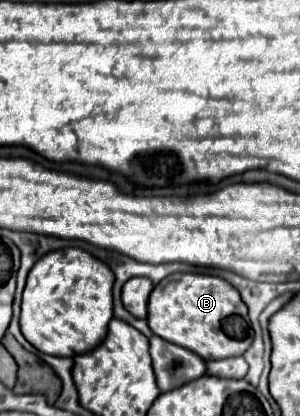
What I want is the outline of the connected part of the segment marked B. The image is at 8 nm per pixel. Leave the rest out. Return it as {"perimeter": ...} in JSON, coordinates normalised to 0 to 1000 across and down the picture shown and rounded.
{"perimeter":[[[583,656],[543,671],[497,714],[490,776],[523,810],[657,849],[677,868],[810,853],[843,820],[823,738],[797,700],[717,661]]]}

